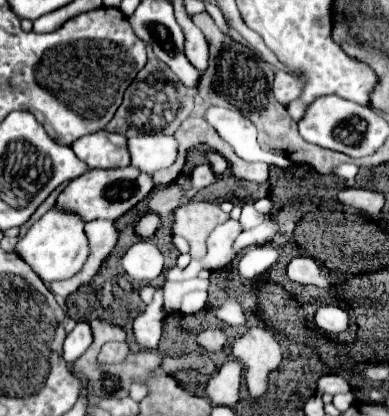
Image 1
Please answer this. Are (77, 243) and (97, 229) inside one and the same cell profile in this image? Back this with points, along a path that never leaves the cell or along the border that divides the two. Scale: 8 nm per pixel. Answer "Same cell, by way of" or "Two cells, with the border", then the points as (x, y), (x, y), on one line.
Two cells, with the border (51, 283), (67, 280), (80, 273), (86, 260), (90, 257), (91, 246), (84, 230), (85, 223)

